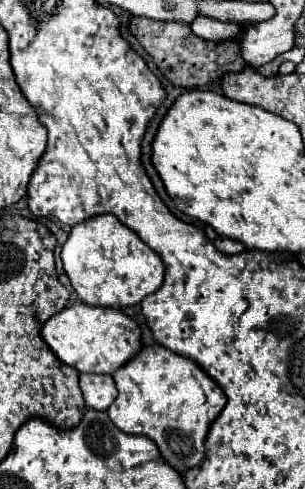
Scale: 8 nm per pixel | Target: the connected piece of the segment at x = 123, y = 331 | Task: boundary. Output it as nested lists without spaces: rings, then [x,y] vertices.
[[[72,305],[66,307],[62,313],[52,315],[44,327],[42,337],[54,351],[54,355],[74,367],[78,373],[114,373],[122,365],[126,365],[132,357],[140,353],[142,345],[142,331],[138,323],[122,313],[120,309],[108,307],[92,307],[92,305]]]

